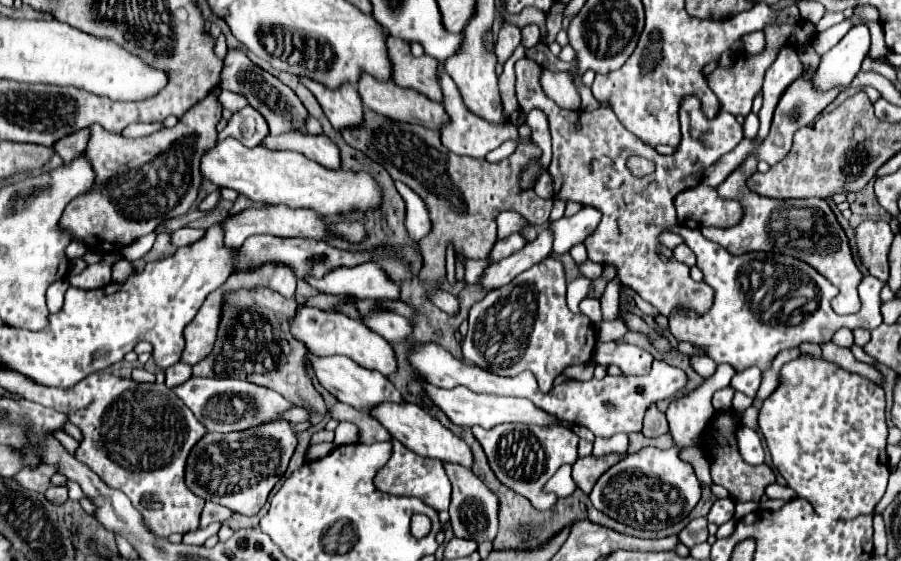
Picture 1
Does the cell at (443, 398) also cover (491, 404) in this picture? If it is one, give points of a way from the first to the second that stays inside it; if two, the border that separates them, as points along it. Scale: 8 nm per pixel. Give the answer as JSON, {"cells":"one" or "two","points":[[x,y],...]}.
{"cells":"one","points":[[467,410]]}

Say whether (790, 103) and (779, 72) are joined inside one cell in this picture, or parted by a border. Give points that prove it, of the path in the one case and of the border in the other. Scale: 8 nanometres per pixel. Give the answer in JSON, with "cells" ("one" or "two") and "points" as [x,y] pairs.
{"cells":"two","points":[[756,144],[763,142],[767,134],[769,134],[774,111],[782,98],[783,92],[796,79],[802,76]]}

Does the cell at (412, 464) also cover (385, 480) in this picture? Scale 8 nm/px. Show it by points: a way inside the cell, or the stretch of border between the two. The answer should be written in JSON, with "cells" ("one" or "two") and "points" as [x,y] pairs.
{"cells":"one","points":[[398,470]]}

